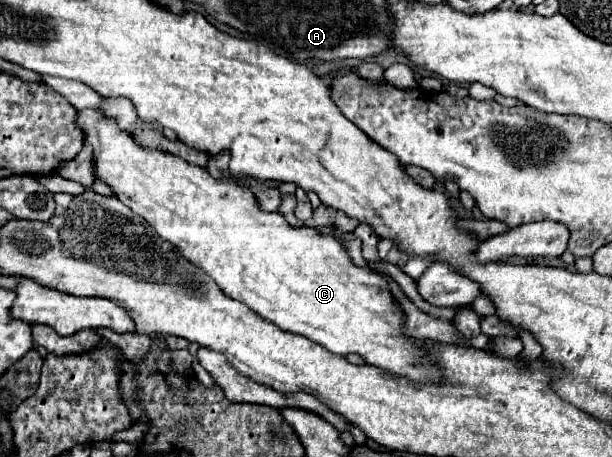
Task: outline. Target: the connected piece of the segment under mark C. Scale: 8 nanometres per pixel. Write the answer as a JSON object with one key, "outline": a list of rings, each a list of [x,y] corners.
{"outline":[[[99,108],[77,110],[75,124],[83,130],[83,140],[93,146],[91,164],[95,168],[97,182],[105,182],[113,190],[113,196],[117,196],[137,216],[145,218],[163,240],[171,242],[179,250],[185,260],[209,274],[229,298],[247,304],[253,312],[277,324],[281,330],[301,334],[329,352],[341,356],[355,352],[363,356],[367,364],[381,366],[411,380],[439,380],[439,370],[423,356],[419,340],[401,336],[405,314],[395,306],[395,298],[387,282],[367,268],[357,268],[347,250],[333,236],[321,234],[311,226],[295,228],[287,224],[281,212],[263,210],[251,188],[245,184],[247,178],[235,174],[213,178],[207,168],[189,164],[171,152],[143,148],[131,132],[121,130],[117,120]]]}

